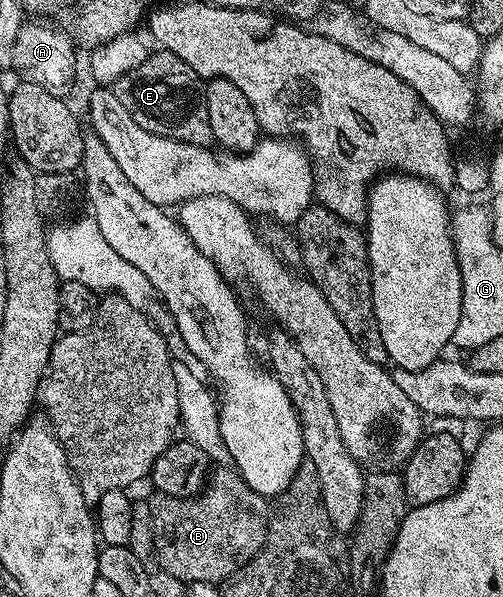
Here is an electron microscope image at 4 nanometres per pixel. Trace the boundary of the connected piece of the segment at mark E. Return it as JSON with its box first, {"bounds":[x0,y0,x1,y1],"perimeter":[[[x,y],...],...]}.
{"bounds":[111,49,214,146],"perimeter":[[[158,49],[150,53],[149,58],[139,64],[139,68],[127,72],[127,76],[114,82],[111,89],[117,95],[119,104],[131,112],[131,120],[135,120],[139,128],[147,128],[147,132],[196,146],[214,145],[211,124],[207,124],[202,79],[190,66],[183,64],[179,56]]]}

